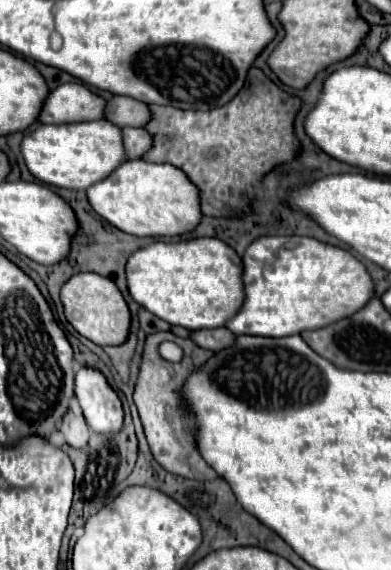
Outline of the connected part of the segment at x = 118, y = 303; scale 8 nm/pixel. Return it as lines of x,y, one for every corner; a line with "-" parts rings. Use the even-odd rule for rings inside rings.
79,273
65,281
61,287
61,303
65,309
67,321
95,345
121,345
127,339
131,315
123,295
117,285
109,277
101,277
97,273

